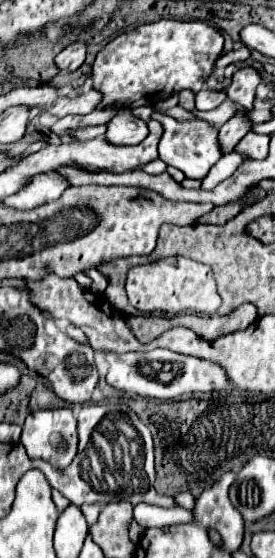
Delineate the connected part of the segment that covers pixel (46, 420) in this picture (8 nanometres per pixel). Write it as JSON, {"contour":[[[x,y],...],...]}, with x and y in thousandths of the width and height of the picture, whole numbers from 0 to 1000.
{"contour":[[[193,731],[193,735],[135,735],[98,746],[84,778],[76,778],[76,796],[91,799],[105,821],[149,821],[178,828],[200,842],[236,842],[258,824],[280,814],[280,753],[265,749],[258,731]]]}

